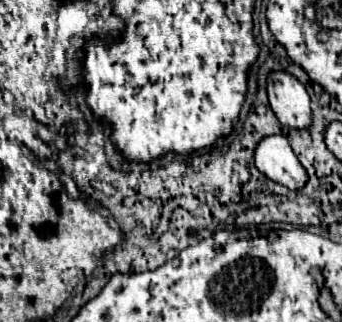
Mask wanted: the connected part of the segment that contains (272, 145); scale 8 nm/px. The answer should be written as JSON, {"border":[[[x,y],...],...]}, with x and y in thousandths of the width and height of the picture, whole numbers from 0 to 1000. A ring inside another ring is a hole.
{"border":[[[833,419],[769,425],[746,463],[746,512],[769,543],[845,587],[880,587],[898,562],[898,537]]]}

